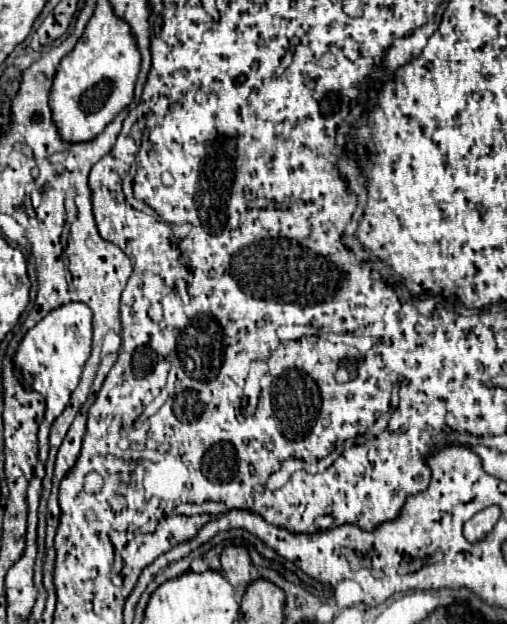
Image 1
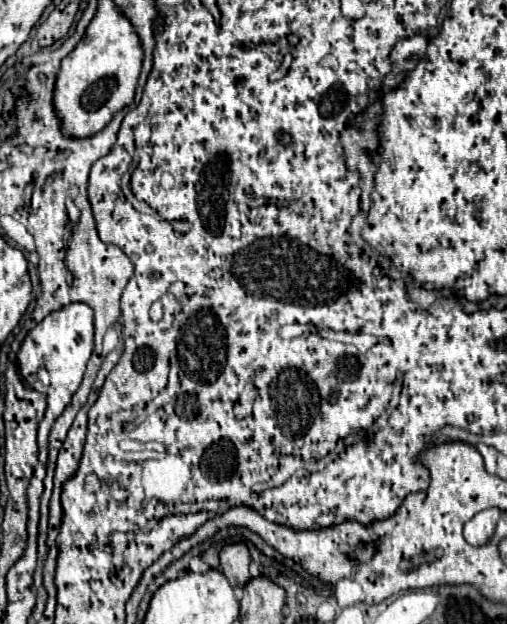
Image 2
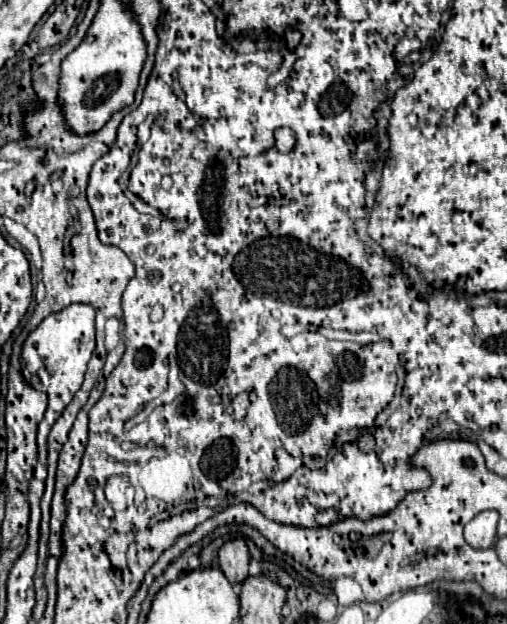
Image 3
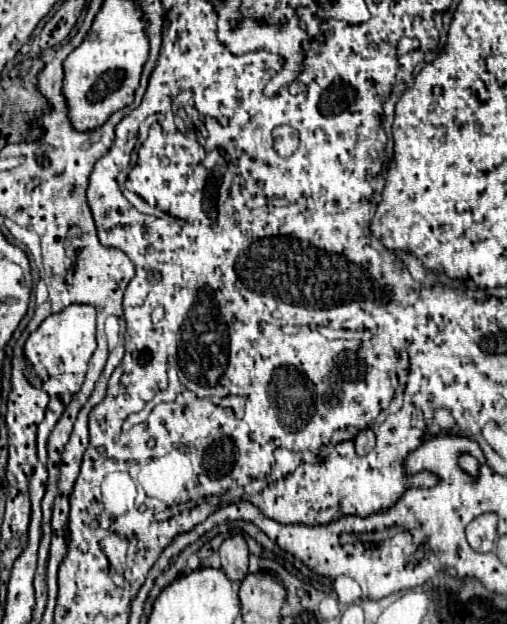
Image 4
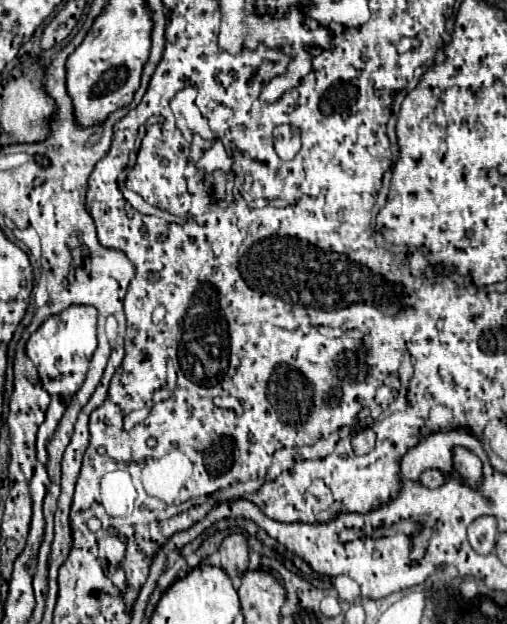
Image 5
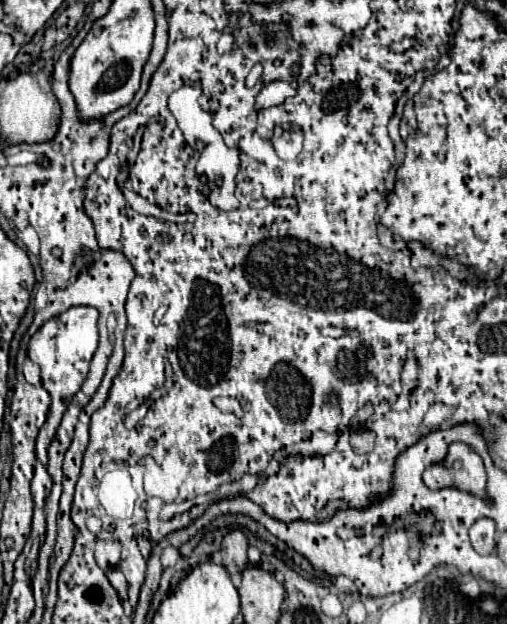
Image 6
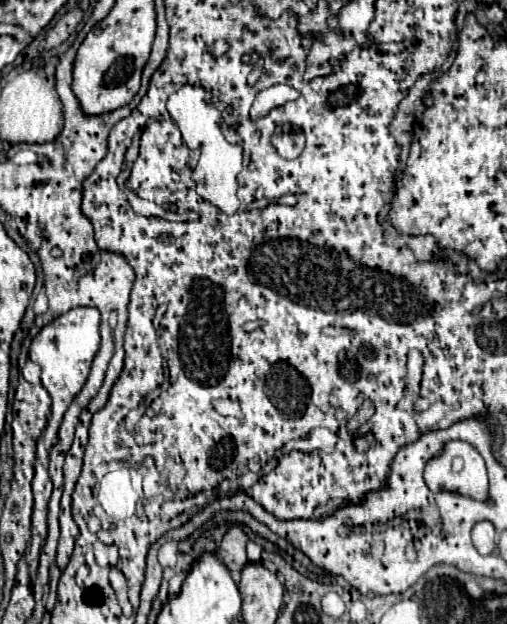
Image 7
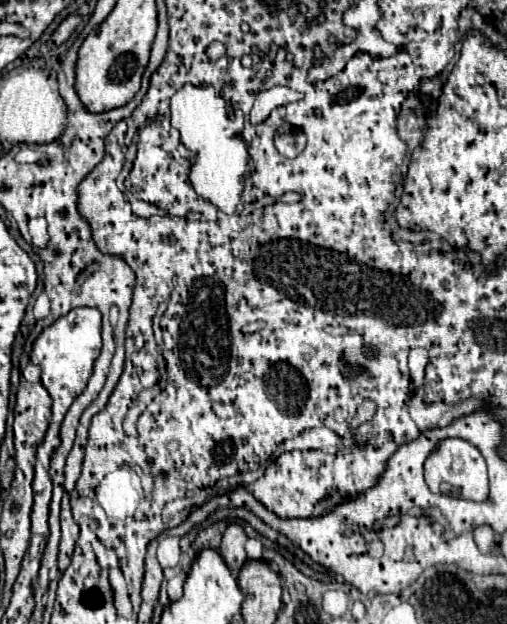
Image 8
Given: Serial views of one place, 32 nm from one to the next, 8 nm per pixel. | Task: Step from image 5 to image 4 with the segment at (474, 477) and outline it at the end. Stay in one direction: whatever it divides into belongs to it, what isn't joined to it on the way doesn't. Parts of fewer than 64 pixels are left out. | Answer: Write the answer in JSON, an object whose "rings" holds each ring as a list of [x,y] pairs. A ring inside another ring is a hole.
{"rings":[[[462,452],[462,454],[458,456],[458,466],[460,466],[466,474],[470,474],[470,476],[478,476],[478,468],[480,468],[480,464],[478,464],[478,460],[476,460],[472,454]]]}

